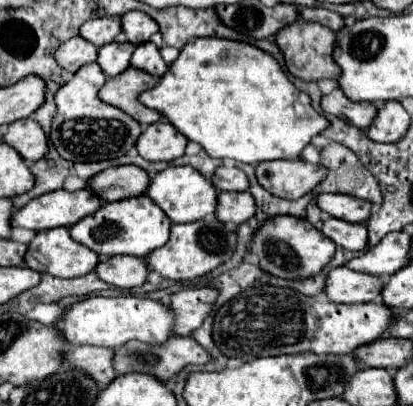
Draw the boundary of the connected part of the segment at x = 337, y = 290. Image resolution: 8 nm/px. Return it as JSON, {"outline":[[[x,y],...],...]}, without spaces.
{"outline":[[[337,267],[327,277],[325,295],[333,303],[371,303],[381,301],[381,285],[383,279],[377,275]]]}

